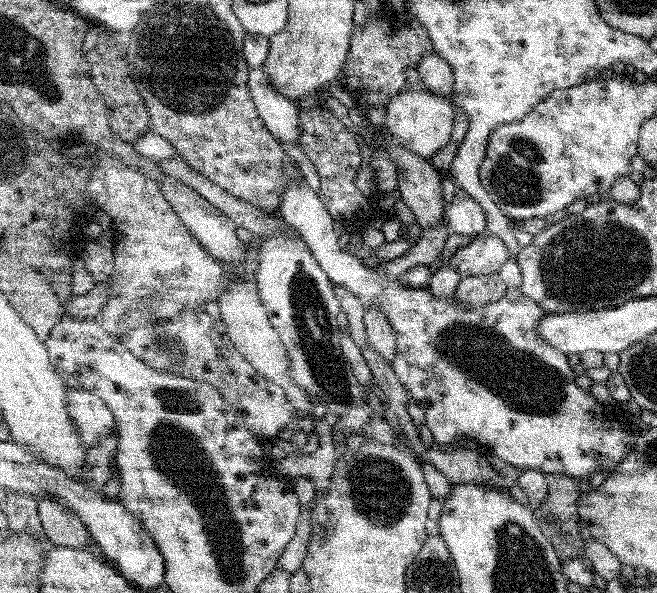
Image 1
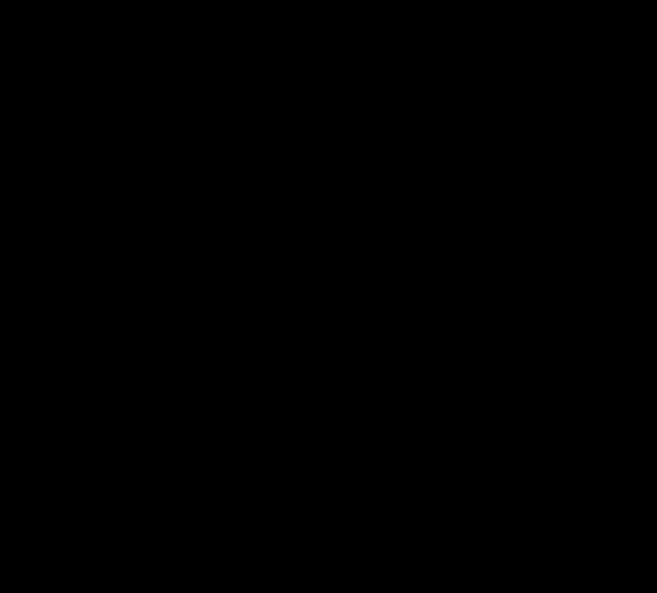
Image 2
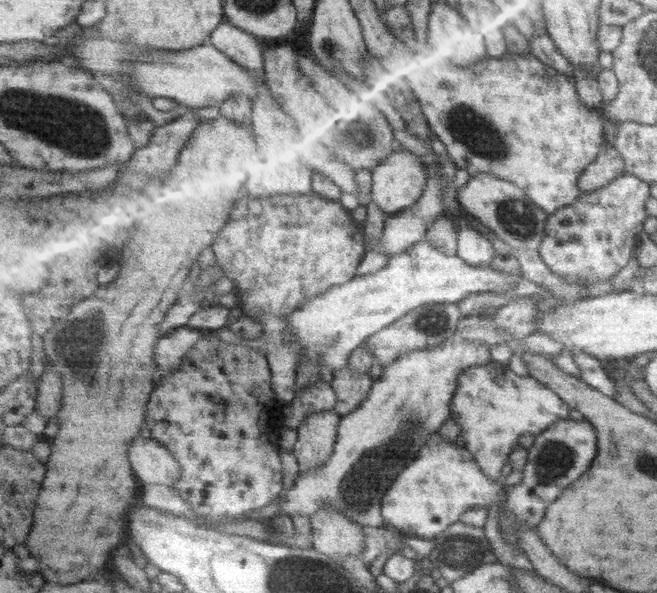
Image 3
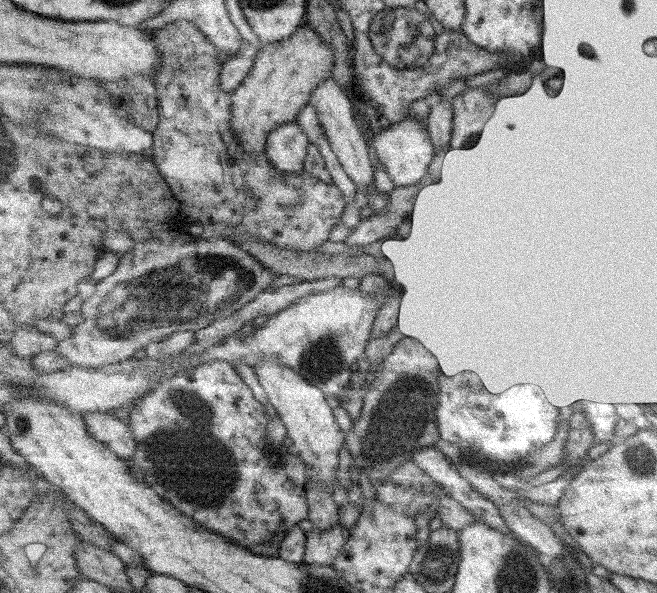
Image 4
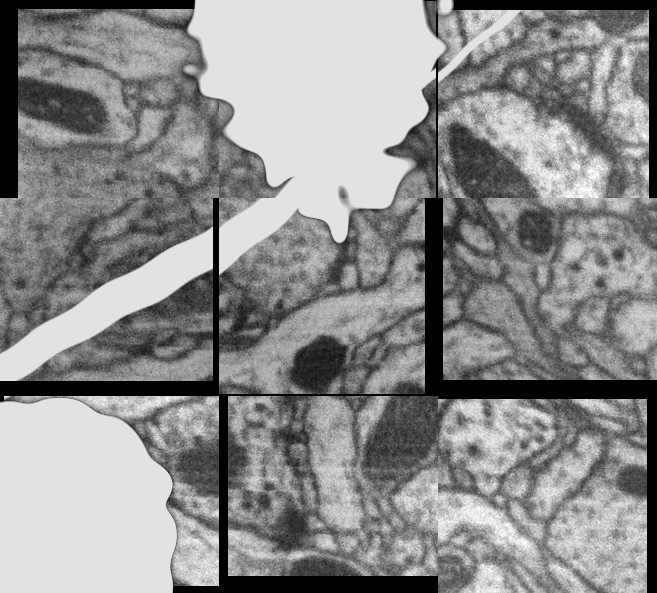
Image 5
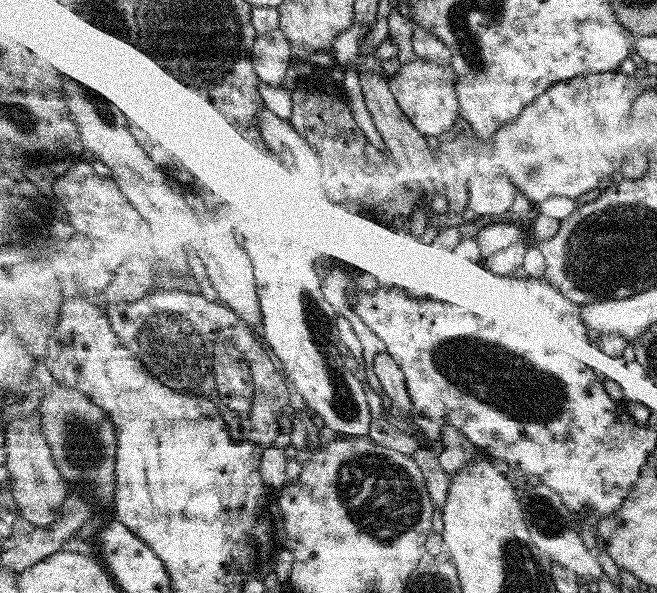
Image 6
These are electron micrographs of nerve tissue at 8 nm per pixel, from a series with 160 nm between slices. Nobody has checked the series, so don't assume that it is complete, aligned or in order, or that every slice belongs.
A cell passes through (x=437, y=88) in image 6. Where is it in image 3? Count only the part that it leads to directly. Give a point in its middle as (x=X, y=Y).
(x=397, y=185)

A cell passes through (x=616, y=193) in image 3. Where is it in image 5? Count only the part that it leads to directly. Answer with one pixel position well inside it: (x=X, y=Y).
(x=599, y=257)

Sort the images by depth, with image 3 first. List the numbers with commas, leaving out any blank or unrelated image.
3, 5, 4, 1, 6

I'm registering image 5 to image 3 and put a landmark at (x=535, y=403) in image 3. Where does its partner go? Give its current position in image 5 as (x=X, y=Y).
(x=528, y=422)

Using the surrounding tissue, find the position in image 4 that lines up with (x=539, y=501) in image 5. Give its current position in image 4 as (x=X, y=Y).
(x=540, y=485)

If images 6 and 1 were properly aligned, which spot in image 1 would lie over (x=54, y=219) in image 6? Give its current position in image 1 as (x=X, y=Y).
(x=72, y=203)

